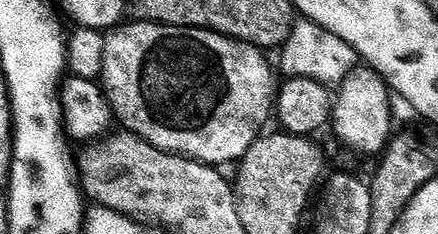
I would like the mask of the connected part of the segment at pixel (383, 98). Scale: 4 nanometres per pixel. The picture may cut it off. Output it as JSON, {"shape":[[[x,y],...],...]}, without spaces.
{"shape":[[[358,66],[341,81],[336,92],[337,97],[335,94],[331,100],[331,129],[333,128],[334,134],[347,147],[354,148],[365,156],[376,157],[384,153],[394,131],[393,112],[389,109],[389,96],[391,97],[389,85],[372,68]]]}

